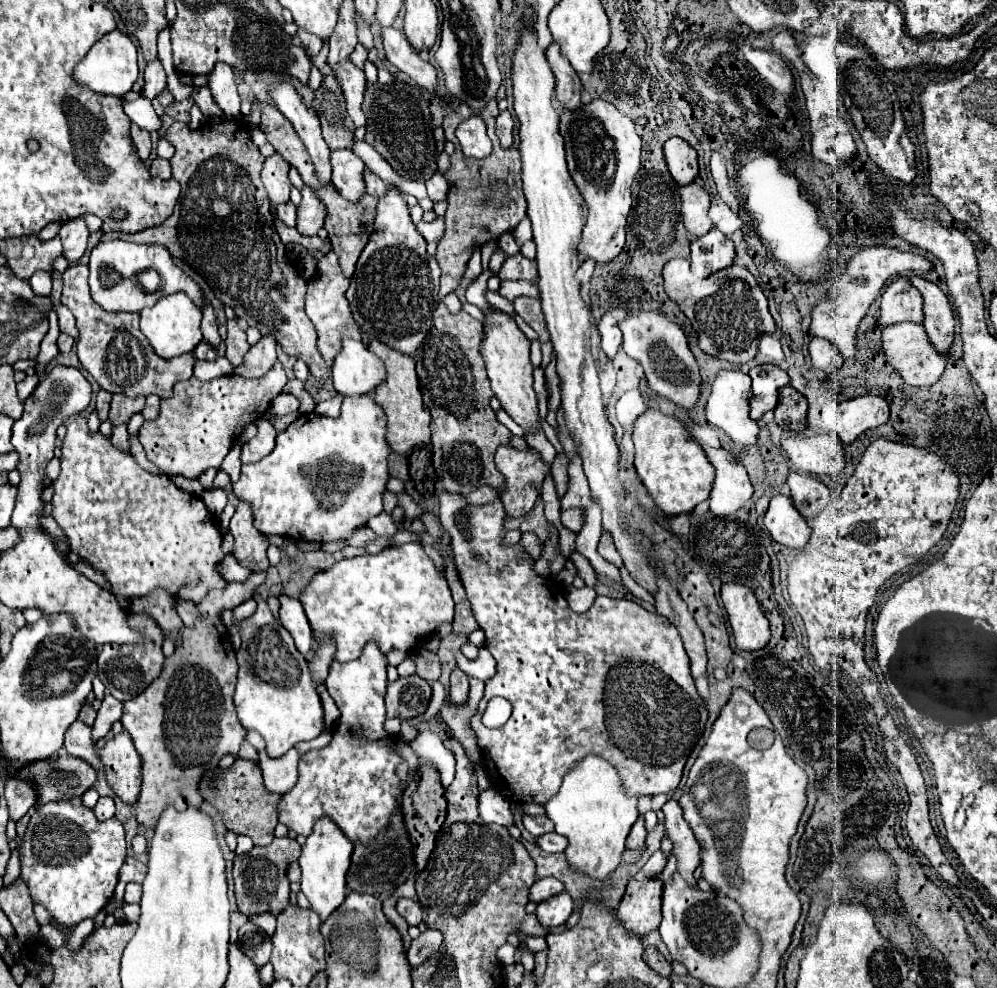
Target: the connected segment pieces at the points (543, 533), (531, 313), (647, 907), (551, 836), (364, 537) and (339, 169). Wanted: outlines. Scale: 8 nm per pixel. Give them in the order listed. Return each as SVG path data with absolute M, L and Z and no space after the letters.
M537 498L537 502L535 502L535 506L533 506L533 510L523 518L523 524L519 526L519 530L521 532L537 532L539 534L539 540L541 542L545 542L545 538L547 538L547 518L545 518L545 514L543 514L543 500L541 498Z
M515 298L513 300L513 308L515 308L515 314L519 314L539 336L539 342L541 342L541 350L543 350L543 362L541 366L545 368L551 360L551 354L553 354L553 346L551 346L551 340L549 340L549 332L545 328L545 318L543 318L543 312L541 312L541 302L537 298Z
M631 878L625 896L617 908L617 918L635 936L645 936L661 922L661 888L659 878Z
M550 832L538 837L536 844L545 852L561 853L567 848L568 840L556 832Z
M361 526L361 528L357 528L345 542L347 542L347 546L363 546L365 542L369 542L369 540L373 540L375 538L375 534L367 528L367 526Z
M349 148L343 150L331 150L329 162L333 168L331 182L347 200L359 200L361 194L365 194L365 182L363 182L363 168L359 156L355 156Z

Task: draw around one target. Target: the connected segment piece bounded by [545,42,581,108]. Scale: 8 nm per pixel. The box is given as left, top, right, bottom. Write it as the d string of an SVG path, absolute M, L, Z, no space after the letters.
M555 42L545 50L545 58L555 76L555 98L565 108L579 108L581 106L581 102L579 102L581 82L577 78L577 72L573 72L571 64L557 52Z

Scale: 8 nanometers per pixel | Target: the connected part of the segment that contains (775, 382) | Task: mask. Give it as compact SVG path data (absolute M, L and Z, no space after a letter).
M771 364L751 368L749 376L753 380L753 386L751 386L753 396L749 400L749 418L759 420L767 410L773 410L777 406L777 392L779 388L789 384L789 376L787 372Z

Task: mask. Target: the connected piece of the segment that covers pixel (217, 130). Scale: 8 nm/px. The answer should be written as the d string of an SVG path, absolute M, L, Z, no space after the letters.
M225 120L225 124L223 124L223 122L211 122L211 124L207 124L207 126L199 128L199 130L191 130L185 122L173 122L173 124L171 124L171 128L165 132L165 140L167 140L167 142L171 142L171 144L175 146L175 156L171 158L171 168L173 168L173 178L181 184L181 196L179 196L179 200L177 200L175 212L173 212L173 214L171 214L163 224L159 224L157 228L149 228L149 230L143 230L143 232L137 232L137 234L107 232L107 234L103 234L103 238L101 238L101 240L121 238L121 240L137 242L137 244L139 244L139 242L141 242L141 244L143 244L143 242L149 242L149 244L163 244L163 246L167 246L167 250L171 252L171 256L173 256L173 258L183 260L183 262L185 262L187 266L191 266L197 274L205 276L205 280L207 280L207 284L213 288L215 296L217 296L225 306L235 308L235 316L237 316L237 318L243 318L249 326L257 326L257 328L261 330L261 334L263 334L263 336L265 336L265 334L273 334L273 336L277 338L277 342L281 344L283 352L287 352L287 354L291 354L291 356L301 358L301 360L309 366L311 376L313 376L317 382L325 380L325 378L329 376L329 370L327 370L327 364L325 364L325 360L321 358L321 354L319 354L319 350L317 350L317 334L315 334L315 328L313 328L311 320L307 318L307 314L305 314L305 310L303 310L305 280L303 280L303 278L299 278L297 270L287 262L285 246L283 246L283 242L281 242L281 238L279 238L279 234L277 234L275 220L273 220L273 214L271 214L271 210L269 210L269 198L267 198L267 192L265 192L265 188L263 188L263 184L261 184L261 178L259 178L259 172L261 172L261 166L263 166L265 158L261 156L259 146L251 140L251 136L249 136L249 128L247 128L245 124L237 124L237 122L233 122L233 120Z

